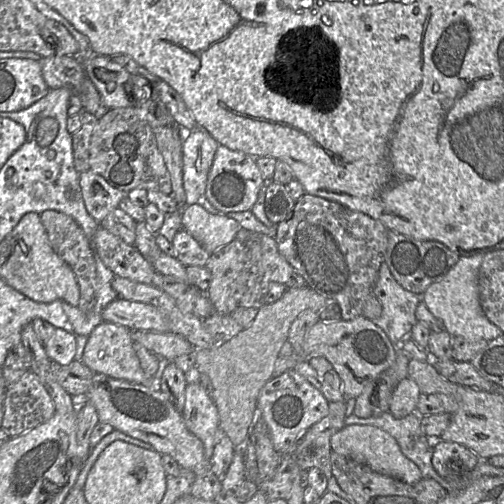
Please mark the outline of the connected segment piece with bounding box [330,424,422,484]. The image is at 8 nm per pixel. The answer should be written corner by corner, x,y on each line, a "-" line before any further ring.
359,424
345,425
332,435
330,447
335,453
365,464
378,473
391,476
407,484
415,484
422,478
419,467
402,453
395,438
380,428

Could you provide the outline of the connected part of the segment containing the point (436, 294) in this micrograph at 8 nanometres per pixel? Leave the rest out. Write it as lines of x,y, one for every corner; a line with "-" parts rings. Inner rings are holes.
484,254
460,256
447,274
432,283
422,295
422,301
442,321
445,330
452,337
460,336
470,341
491,341
503,334
500,328
489,321
480,305
478,274
483,257

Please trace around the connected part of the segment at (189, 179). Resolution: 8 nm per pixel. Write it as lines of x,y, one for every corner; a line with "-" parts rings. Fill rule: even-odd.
197,127
184,136
182,150
186,204
201,205
213,215
223,213
206,197
207,178
219,145
206,130

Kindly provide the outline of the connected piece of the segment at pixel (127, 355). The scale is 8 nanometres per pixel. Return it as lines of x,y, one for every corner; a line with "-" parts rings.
103,321
89,335
81,361
95,373
143,384
151,377
147,377
141,367
131,337
132,331
126,326

